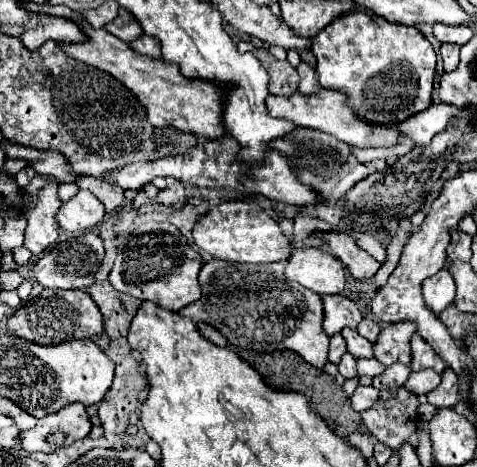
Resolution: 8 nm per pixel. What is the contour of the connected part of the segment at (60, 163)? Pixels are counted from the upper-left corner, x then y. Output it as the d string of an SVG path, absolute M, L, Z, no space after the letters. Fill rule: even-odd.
M9 140L1 142L1 148L5 150L7 158L19 158L31 164L31 168L37 174L53 174L59 182L75 182L75 172L65 164L63 154L59 152L47 152L47 150L35 150L21 144L11 144Z

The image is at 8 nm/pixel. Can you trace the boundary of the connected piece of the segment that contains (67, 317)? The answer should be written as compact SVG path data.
M45 288L39 296L27 300L9 320L11 334L35 344L61 344L77 338L93 338L103 332L103 316L85 290L55 290Z

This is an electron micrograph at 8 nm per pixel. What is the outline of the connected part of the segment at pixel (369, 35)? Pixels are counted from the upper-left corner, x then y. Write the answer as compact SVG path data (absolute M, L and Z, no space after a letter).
M353 10L327 24L311 42L321 86L347 94L349 104L365 120L389 124L431 104L437 56L419 28L391 24L367 10Z

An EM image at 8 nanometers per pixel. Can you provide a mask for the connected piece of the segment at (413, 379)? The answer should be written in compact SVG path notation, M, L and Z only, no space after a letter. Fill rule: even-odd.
M419 370L419 372L411 372L411 376L407 378L405 382L405 388L409 392L415 392L417 396L419 394L427 394L431 392L433 388L437 388L441 382L441 376L437 372L431 372L431 370Z

